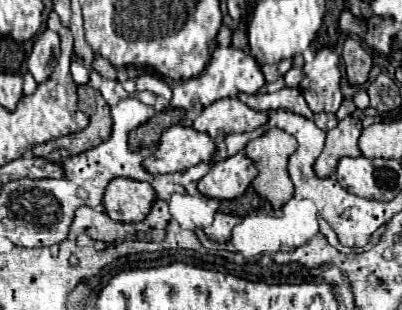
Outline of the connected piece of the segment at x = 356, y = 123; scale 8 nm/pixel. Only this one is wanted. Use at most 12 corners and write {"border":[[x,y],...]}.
{"border":[[345,117],[327,131],[313,169],[329,177],[341,157],[359,157],[361,121]]}

